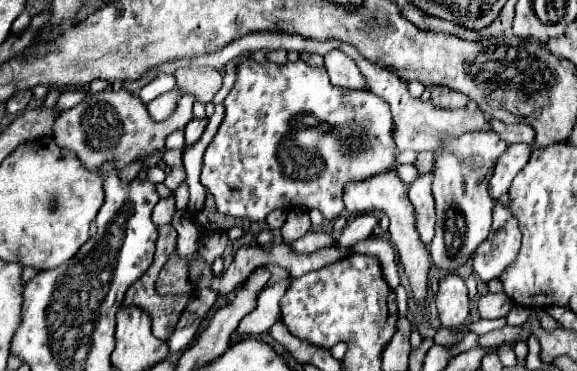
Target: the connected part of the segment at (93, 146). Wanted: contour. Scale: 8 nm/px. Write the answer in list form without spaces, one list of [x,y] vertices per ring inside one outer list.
[[[108,89],[96,95],[90,93],[80,105],[66,109],[56,119],[54,141],[58,147],[74,151],[76,157],[84,163],[84,167],[88,167],[88,171],[100,171],[100,167],[108,161],[112,161],[116,169],[122,169],[134,161],[142,161],[156,153],[164,153],[166,137],[192,119],[192,105],[194,95],[184,95],[172,117],[162,123],[156,123],[150,119],[146,105],[126,89]]]

